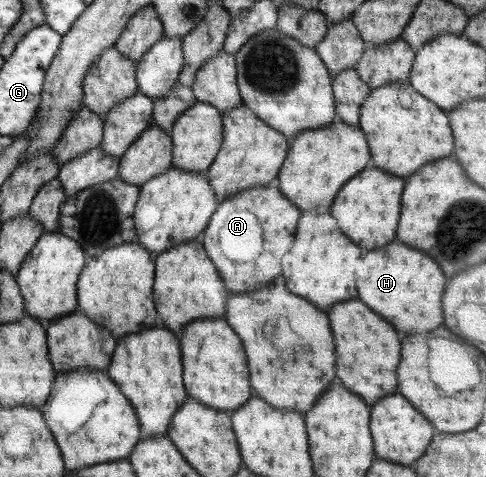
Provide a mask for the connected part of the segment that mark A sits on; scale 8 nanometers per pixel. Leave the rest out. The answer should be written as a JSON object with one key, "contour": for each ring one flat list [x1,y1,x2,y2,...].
{"contour":[[275,184,248,187,217,203,199,241,224,286,230,292,248,292,280,274,280,256,292,246,299,218,300,209,292,206]]}

